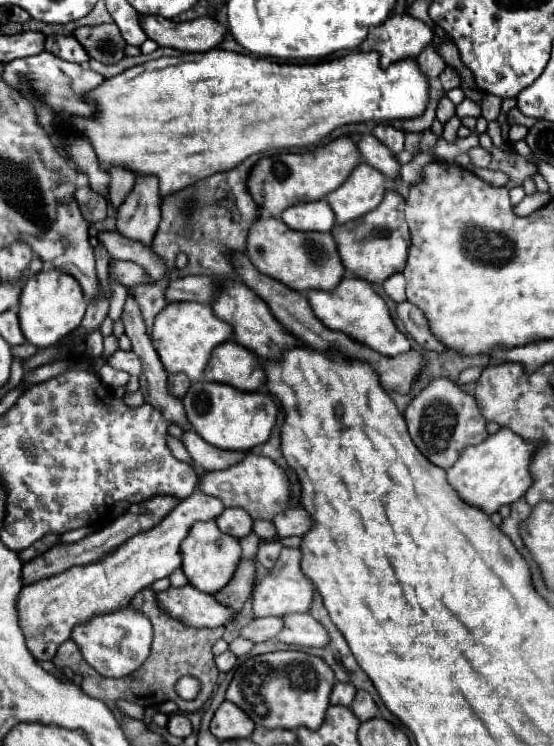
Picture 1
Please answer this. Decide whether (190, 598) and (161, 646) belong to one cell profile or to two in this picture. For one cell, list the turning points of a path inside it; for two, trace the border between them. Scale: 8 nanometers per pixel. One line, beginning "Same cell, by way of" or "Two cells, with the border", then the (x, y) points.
Two cells, with the border (172, 620), (187, 625), (188, 627), (194, 628), (216, 629), (218, 627), (226, 627)

